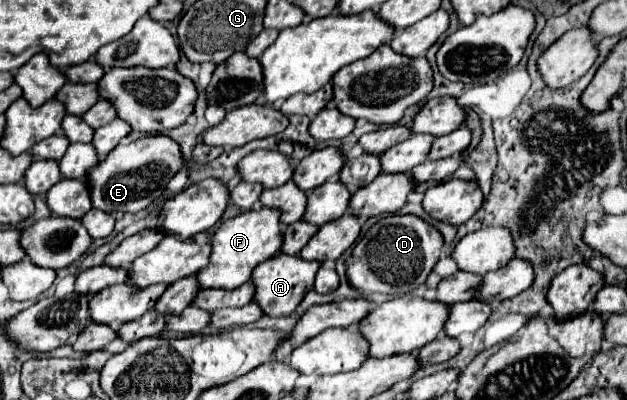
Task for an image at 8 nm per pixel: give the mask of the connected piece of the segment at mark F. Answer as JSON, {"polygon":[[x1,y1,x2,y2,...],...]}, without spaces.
{"polygon":[[259,207,223,221,211,235,209,265,195,273,199,289,235,289,249,281,251,271,279,253,283,243,283,231,279,223,279,211]]}

